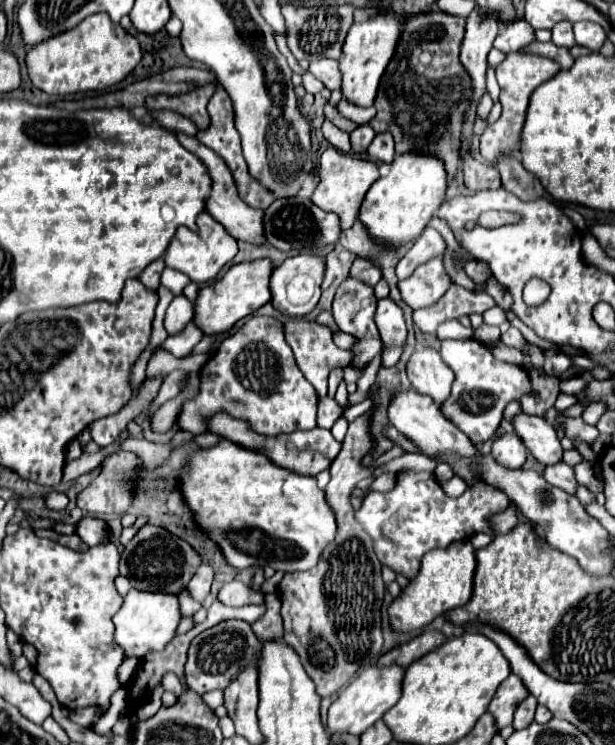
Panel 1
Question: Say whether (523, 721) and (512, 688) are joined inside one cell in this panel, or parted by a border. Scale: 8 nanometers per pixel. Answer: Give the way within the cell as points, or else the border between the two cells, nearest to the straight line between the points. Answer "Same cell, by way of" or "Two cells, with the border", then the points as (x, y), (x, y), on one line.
Two cells, with the border (513, 725), (513, 719), (516, 708), (523, 701), (526, 701), (526, 698), (530, 695)

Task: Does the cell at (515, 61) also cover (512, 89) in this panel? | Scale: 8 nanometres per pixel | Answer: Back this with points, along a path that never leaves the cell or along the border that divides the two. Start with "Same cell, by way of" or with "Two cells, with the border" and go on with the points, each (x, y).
Same cell, by way of (519, 82)

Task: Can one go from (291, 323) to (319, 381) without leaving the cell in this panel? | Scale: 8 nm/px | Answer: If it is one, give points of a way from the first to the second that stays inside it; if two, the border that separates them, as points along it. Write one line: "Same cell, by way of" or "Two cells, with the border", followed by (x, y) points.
Same cell, by way of (306, 349), (311, 362)

